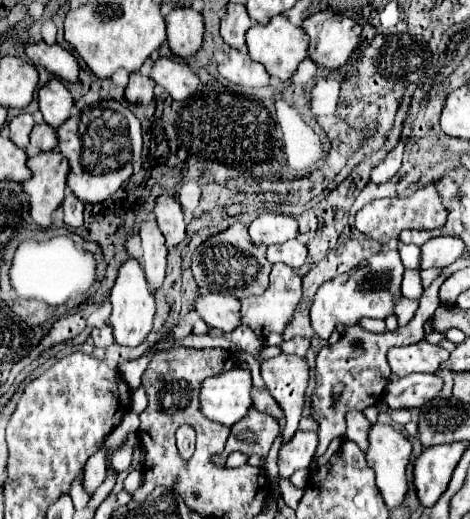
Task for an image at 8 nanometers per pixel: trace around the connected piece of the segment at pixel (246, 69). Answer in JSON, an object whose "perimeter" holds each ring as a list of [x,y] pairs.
{"perimeter":[[[233,48],[229,50],[229,60],[219,66],[219,74],[229,82],[245,88],[261,88],[271,82],[271,76],[263,64],[253,62],[245,52]]]}

